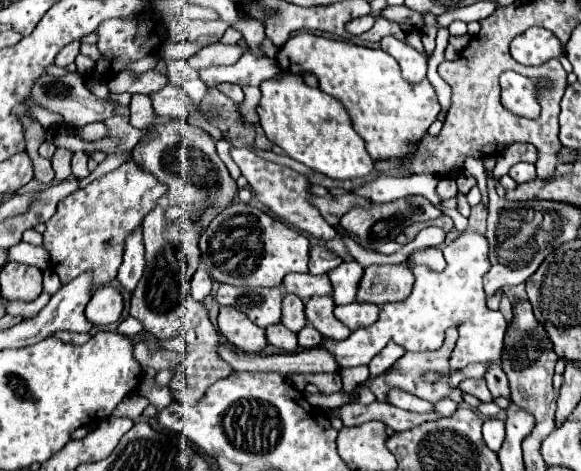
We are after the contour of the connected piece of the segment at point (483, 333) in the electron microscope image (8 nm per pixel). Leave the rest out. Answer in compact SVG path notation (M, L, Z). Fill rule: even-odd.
M460 233L452 245L444 247L448 267L444 271L432 271L424 265L416 265L414 291L406 301L386 303L374 325L354 331L344 341L324 339L322 349L336 355L340 367L356 367L370 363L390 341L402 345L406 351L434 351L444 343L444 331L458 325L460 337L450 357L452 369L462 369L470 363L500 363L502 339L506 333L506 319L498 311L490 311L484 299L482 277L490 269L488 241L480 233Z

